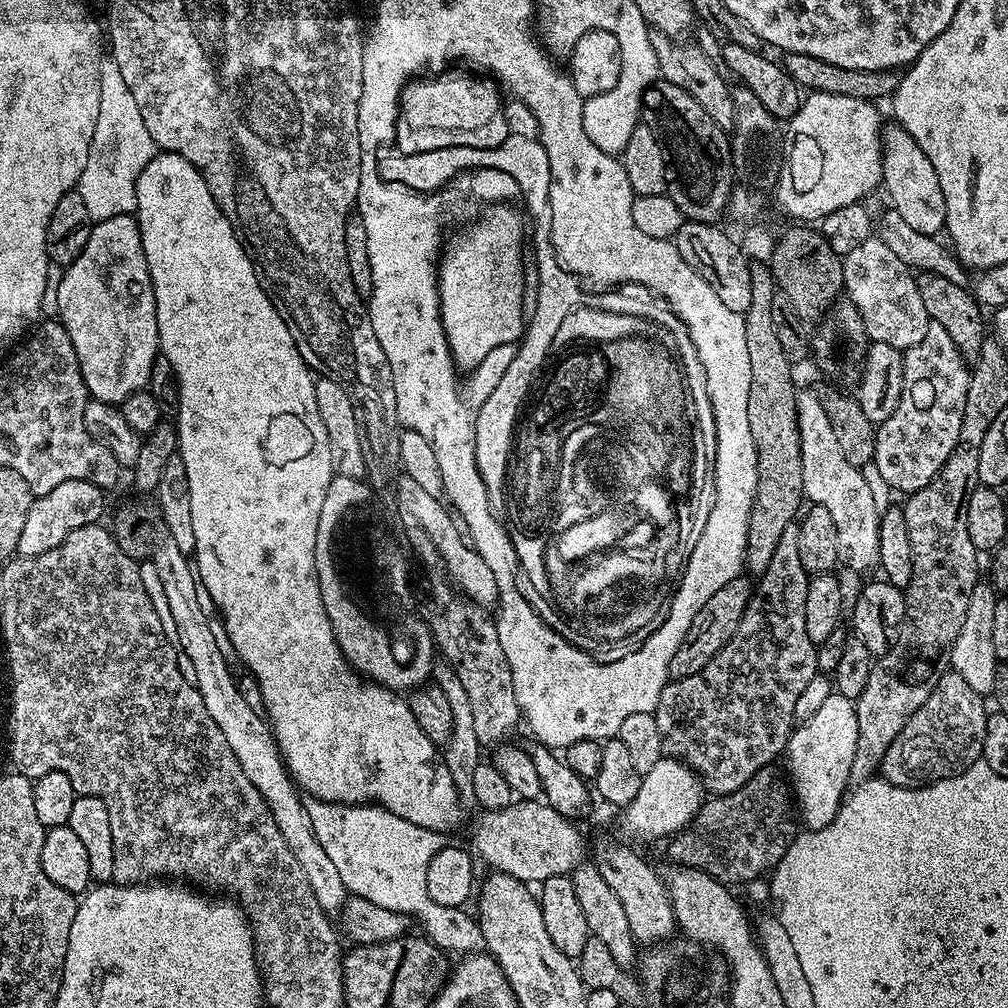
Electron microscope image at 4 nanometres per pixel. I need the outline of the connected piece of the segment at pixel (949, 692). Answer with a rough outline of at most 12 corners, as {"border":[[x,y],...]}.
{"border":[[945,671],[879,775],[924,788],[984,754],[985,697]]}

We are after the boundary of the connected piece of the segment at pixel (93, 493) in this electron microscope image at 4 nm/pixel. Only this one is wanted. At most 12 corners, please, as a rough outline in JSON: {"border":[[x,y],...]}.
{"border":[[86,479],[35,497],[17,553],[46,554],[97,523],[105,489]]}

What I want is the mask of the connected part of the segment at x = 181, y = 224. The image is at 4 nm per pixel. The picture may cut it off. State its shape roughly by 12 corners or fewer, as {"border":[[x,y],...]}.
{"border":[[200,171],[134,215],[194,571],[299,787],[431,832],[441,749],[336,641],[316,380]]}

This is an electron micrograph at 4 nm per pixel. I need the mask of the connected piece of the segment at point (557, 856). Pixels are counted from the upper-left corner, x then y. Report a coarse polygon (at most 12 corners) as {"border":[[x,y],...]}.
{"border":[[545,802],[485,811],[477,851],[522,882],[569,875],[579,827]]}

